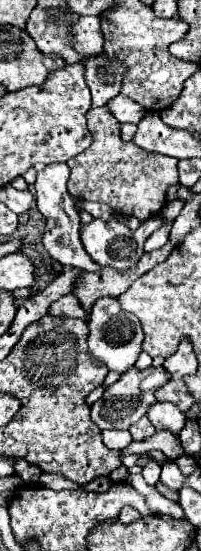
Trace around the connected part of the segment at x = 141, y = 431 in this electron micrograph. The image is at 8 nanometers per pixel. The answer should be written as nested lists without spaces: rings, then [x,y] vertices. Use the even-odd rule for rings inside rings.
[[[142,417],[142,419],[140,419],[138,423],[134,423],[128,431],[132,433],[132,439],[134,439],[134,441],[142,441],[142,439],[152,437],[152,435],[156,433],[156,429],[154,429],[152,423],[148,421],[148,417]]]

